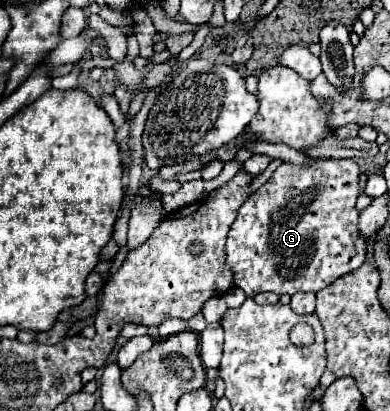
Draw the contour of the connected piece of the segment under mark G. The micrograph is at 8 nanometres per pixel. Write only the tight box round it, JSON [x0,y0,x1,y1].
[228,160,368,298]

